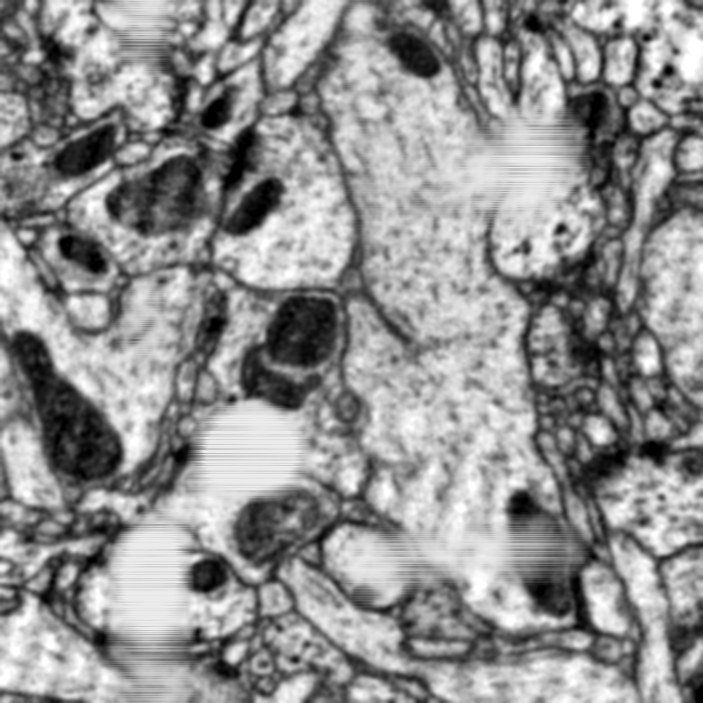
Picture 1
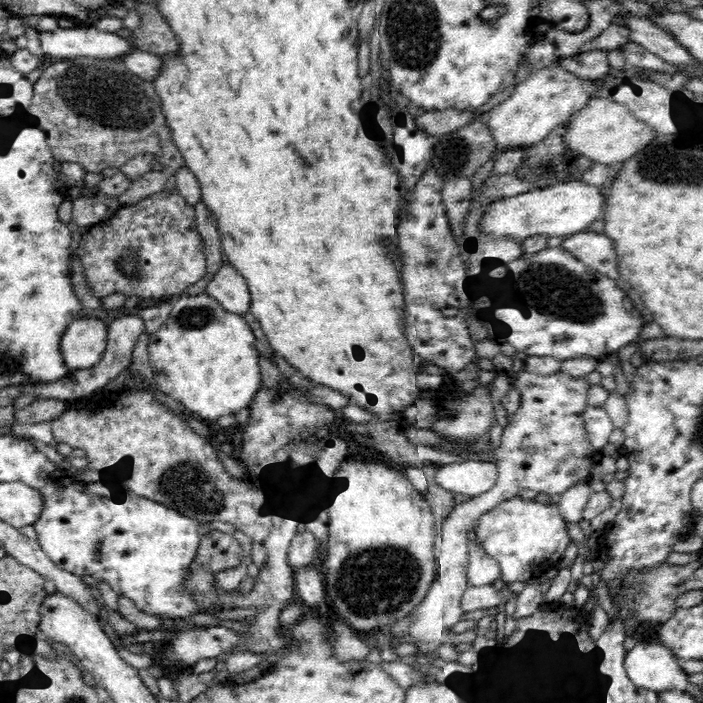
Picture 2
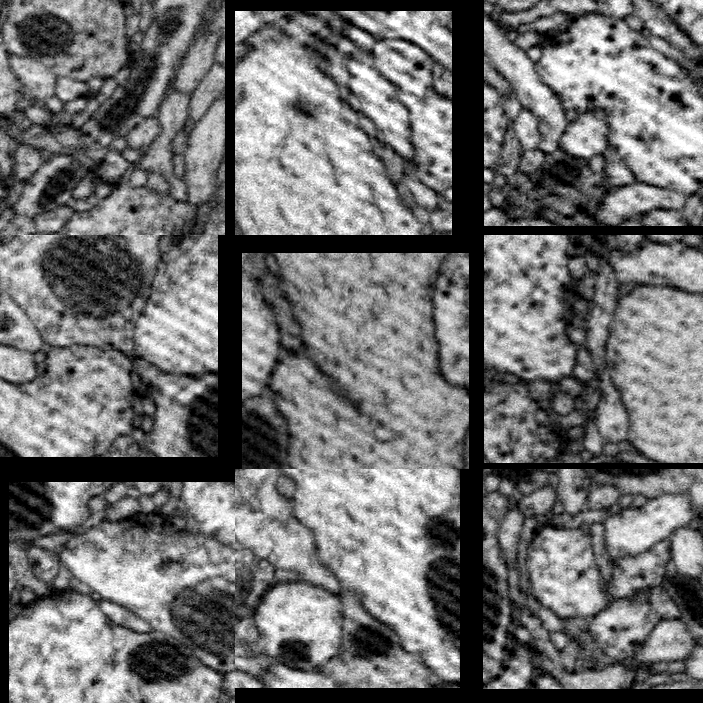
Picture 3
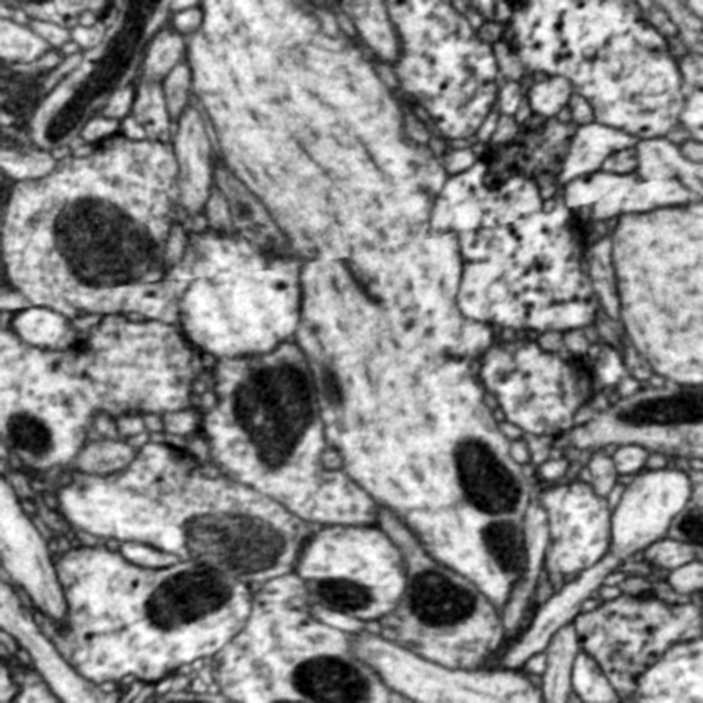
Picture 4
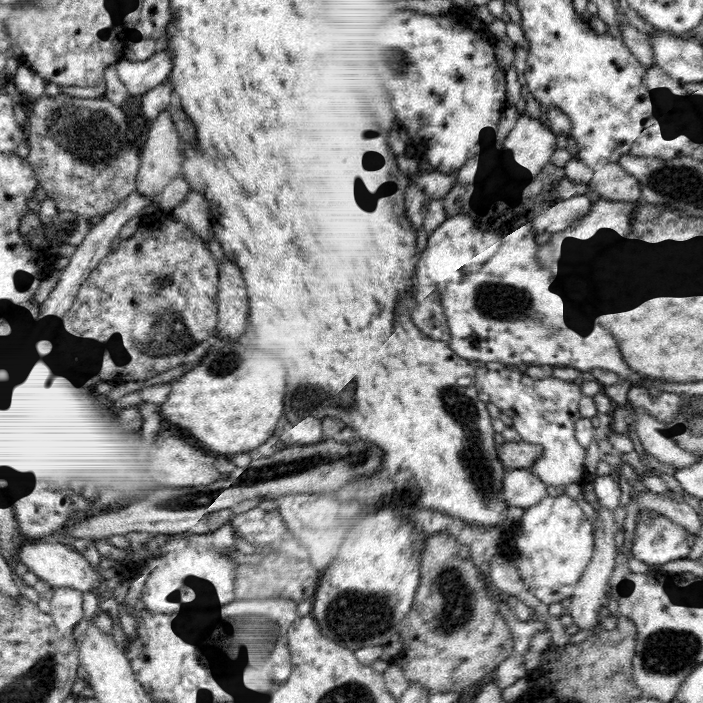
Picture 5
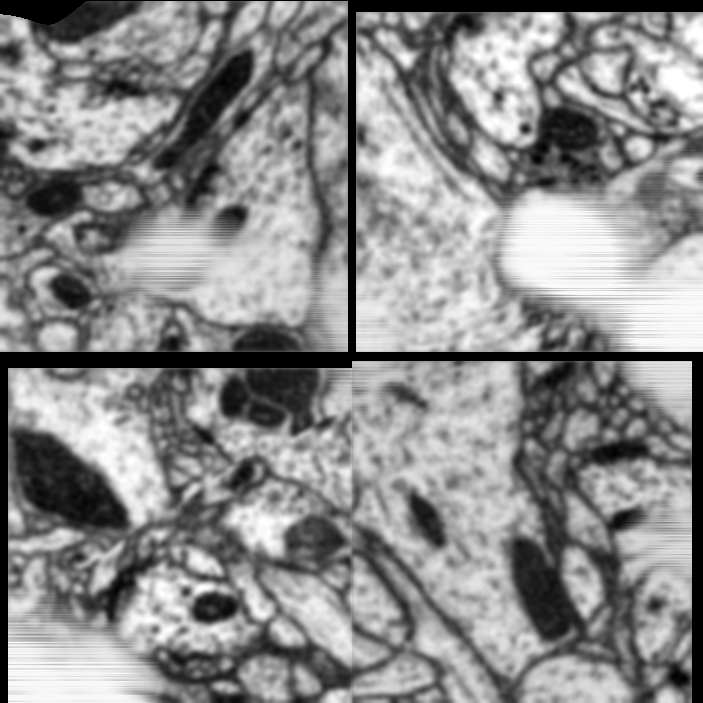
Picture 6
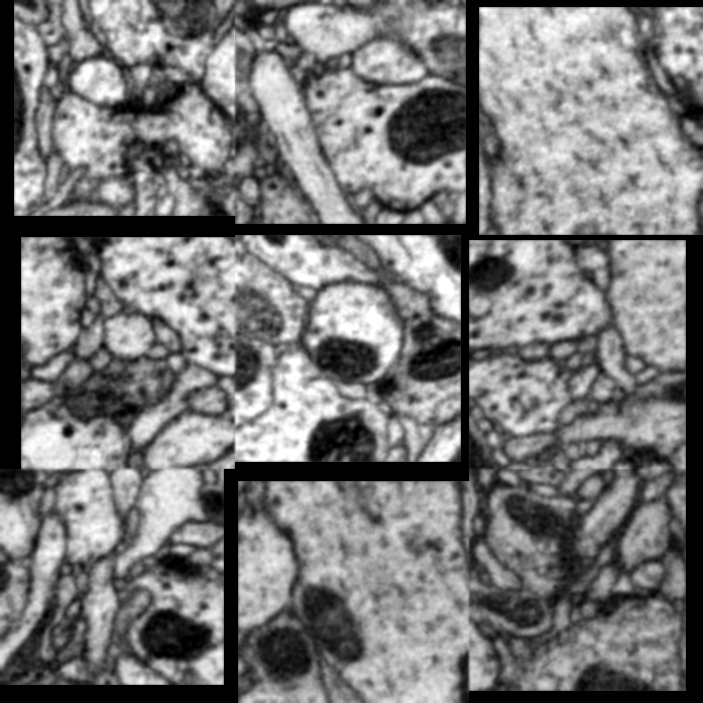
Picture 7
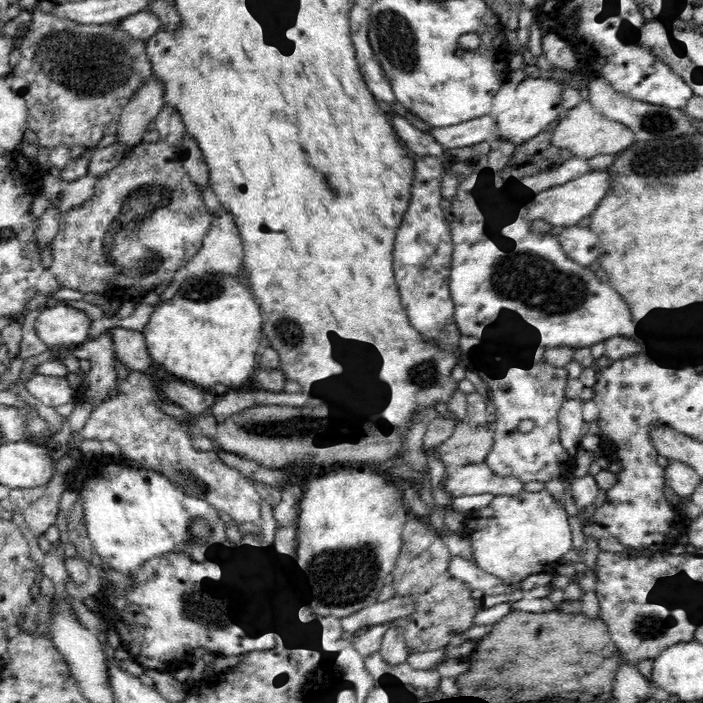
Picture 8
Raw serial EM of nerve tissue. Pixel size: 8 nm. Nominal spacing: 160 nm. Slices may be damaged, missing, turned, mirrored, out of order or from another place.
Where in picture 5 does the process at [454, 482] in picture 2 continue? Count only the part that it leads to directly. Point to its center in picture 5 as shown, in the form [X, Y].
[523, 489]

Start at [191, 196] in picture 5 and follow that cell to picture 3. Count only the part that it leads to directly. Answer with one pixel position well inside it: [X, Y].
[212, 87]

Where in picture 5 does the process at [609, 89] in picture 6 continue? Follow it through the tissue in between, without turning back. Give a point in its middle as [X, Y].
[525, 150]

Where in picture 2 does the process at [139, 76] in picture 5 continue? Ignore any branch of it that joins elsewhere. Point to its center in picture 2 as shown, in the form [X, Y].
[79, 42]

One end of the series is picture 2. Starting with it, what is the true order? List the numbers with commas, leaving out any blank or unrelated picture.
2, 8, 5, 7, 4, 3, 1, 6

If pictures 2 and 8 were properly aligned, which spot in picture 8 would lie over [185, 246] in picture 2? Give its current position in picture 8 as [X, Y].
[179, 224]

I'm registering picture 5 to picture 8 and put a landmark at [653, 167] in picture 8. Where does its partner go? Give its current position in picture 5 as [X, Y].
[645, 218]

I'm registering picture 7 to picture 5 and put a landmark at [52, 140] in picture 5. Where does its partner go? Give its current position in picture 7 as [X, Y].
[511, 529]

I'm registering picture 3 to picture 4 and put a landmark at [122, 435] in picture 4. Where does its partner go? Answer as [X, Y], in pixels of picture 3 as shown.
[105, 493]

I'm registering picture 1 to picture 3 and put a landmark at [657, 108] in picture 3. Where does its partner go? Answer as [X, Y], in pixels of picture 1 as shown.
[670, 45]

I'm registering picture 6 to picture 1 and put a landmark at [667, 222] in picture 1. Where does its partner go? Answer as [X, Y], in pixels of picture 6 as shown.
[668, 240]

